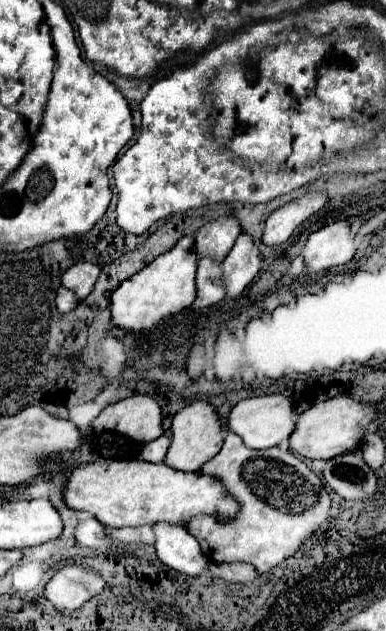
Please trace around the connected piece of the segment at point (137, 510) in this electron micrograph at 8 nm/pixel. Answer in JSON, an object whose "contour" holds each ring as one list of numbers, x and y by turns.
{"contour":[[113,459,109,464,99,461,75,464,67,470,61,496,71,510,89,512,111,528,151,526,155,522,183,524,189,516,197,514,211,514,225,520,237,512,237,502,225,496,219,480,201,472,181,472,163,462,151,464,138,459]]}

